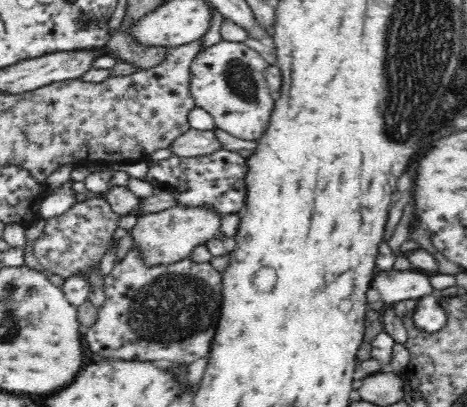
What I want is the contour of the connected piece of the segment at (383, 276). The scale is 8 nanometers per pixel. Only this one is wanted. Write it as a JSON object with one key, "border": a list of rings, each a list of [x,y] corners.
{"border":[[[416,268],[407,271],[377,270],[370,287],[380,296],[381,304],[392,306],[406,299],[418,299],[437,294],[429,283],[429,274]]]}

